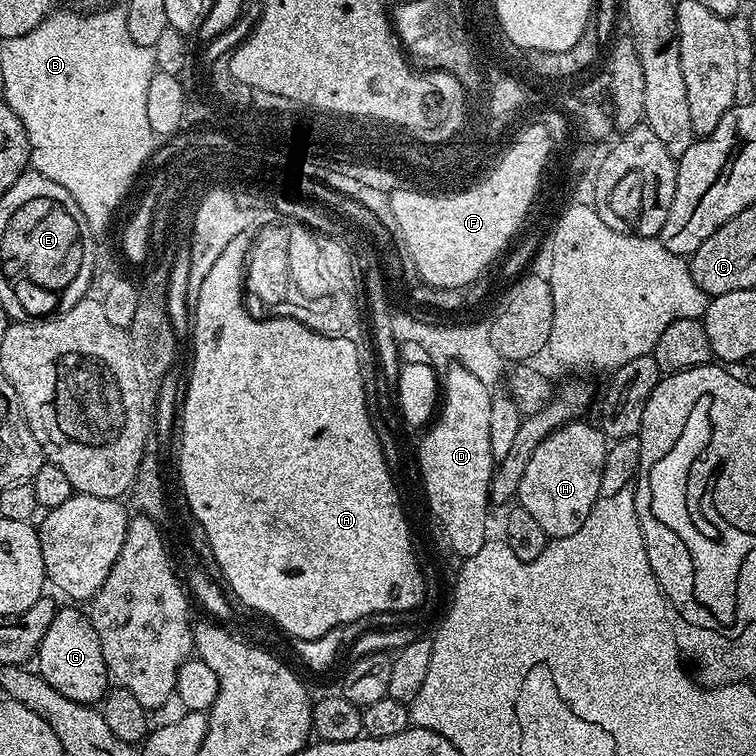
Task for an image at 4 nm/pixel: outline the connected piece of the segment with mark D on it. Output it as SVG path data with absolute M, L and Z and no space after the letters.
M452 362L447 365L449 367L442 372L442 403L438 408L438 415L431 421L430 427L425 431L424 437L420 440L420 480L424 483L424 496L428 499L428 508L436 515L436 520L441 524L442 535L450 542L453 550L463 558L478 554L478 550L482 550L485 540L489 539L488 532L488 508L490 509L490 493L492 491L492 473L494 471L494 461L490 450L490 412L491 402L494 397L494 392L489 385L476 378L470 370L464 368L464 365L457 362Z

